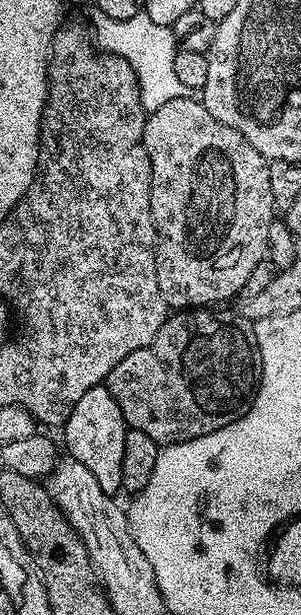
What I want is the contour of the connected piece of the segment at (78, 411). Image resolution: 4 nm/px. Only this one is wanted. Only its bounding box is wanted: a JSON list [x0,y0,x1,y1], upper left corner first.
[63,384,126,496]

